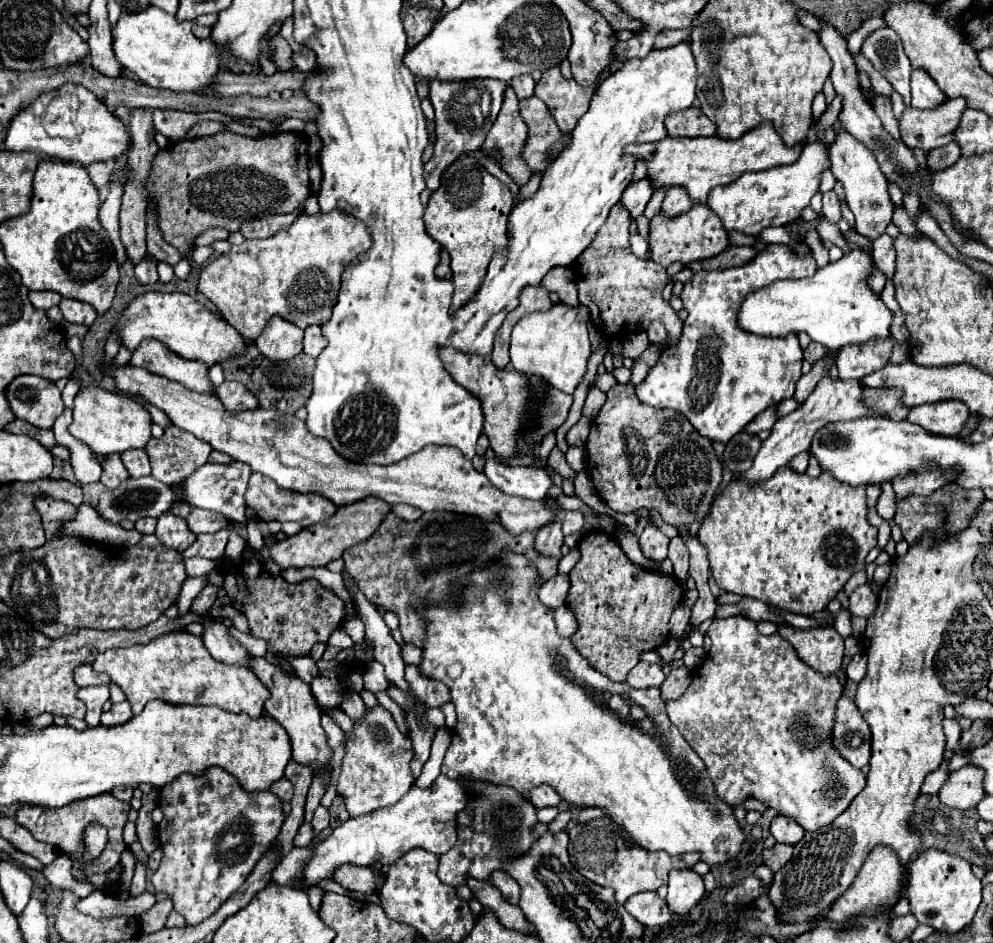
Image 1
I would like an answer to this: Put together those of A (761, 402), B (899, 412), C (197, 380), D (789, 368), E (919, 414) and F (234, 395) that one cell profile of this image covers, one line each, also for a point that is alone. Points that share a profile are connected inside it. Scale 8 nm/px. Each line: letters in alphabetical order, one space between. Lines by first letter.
A D
B
C
E
F

